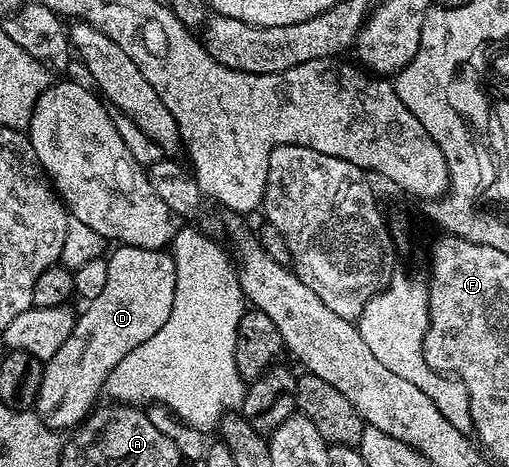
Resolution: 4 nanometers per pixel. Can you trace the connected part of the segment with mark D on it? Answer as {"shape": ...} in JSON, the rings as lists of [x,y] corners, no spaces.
{"shape":[[[121,244],[113,249],[106,257],[106,288],[98,294],[98,299],[83,306],[84,314],[81,312],[77,316],[74,331],[70,331],[70,339],[58,347],[58,351],[44,366],[42,387],[38,391],[34,412],[41,421],[57,431],[79,426],[93,412],[94,406],[101,400],[99,397],[104,393],[104,384],[110,371],[114,371],[114,367],[118,367],[118,363],[122,363],[122,359],[126,359],[126,355],[130,355],[138,343],[146,343],[150,335],[162,331],[162,323],[166,323],[172,314],[176,271],[171,252]]]}

